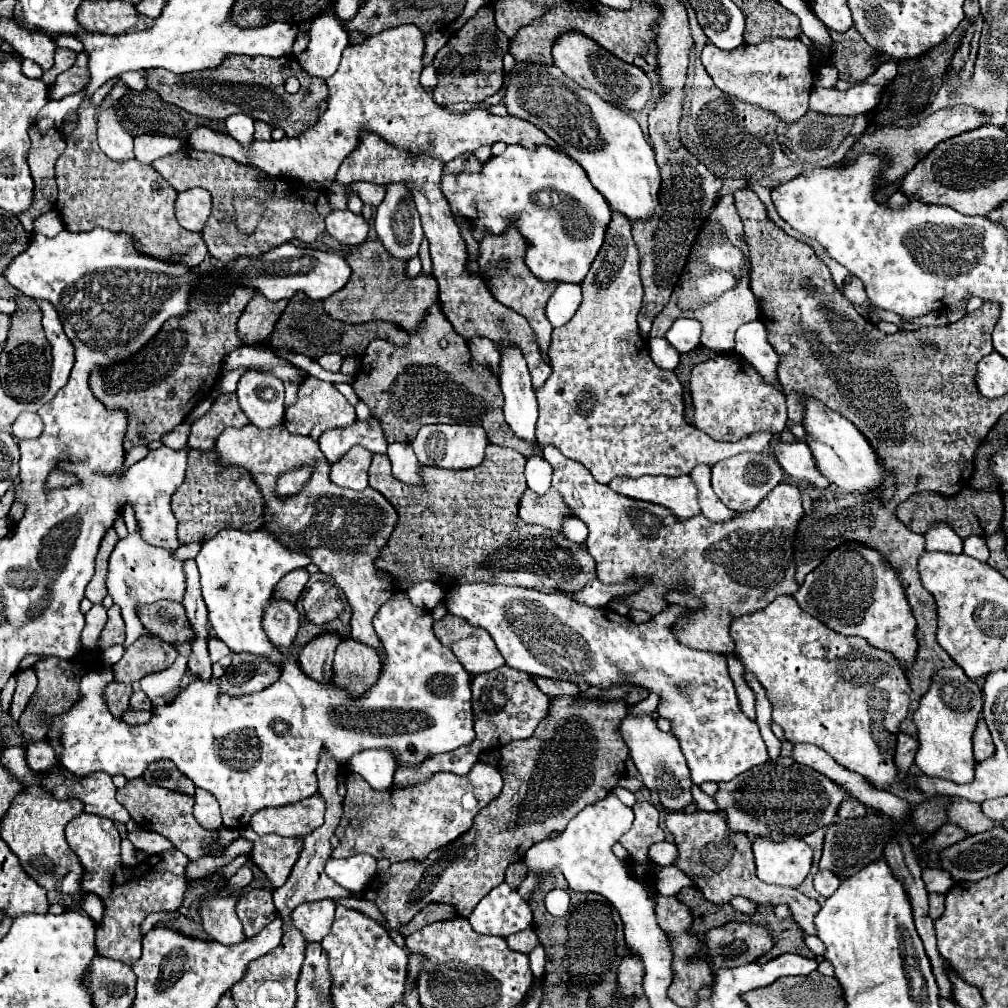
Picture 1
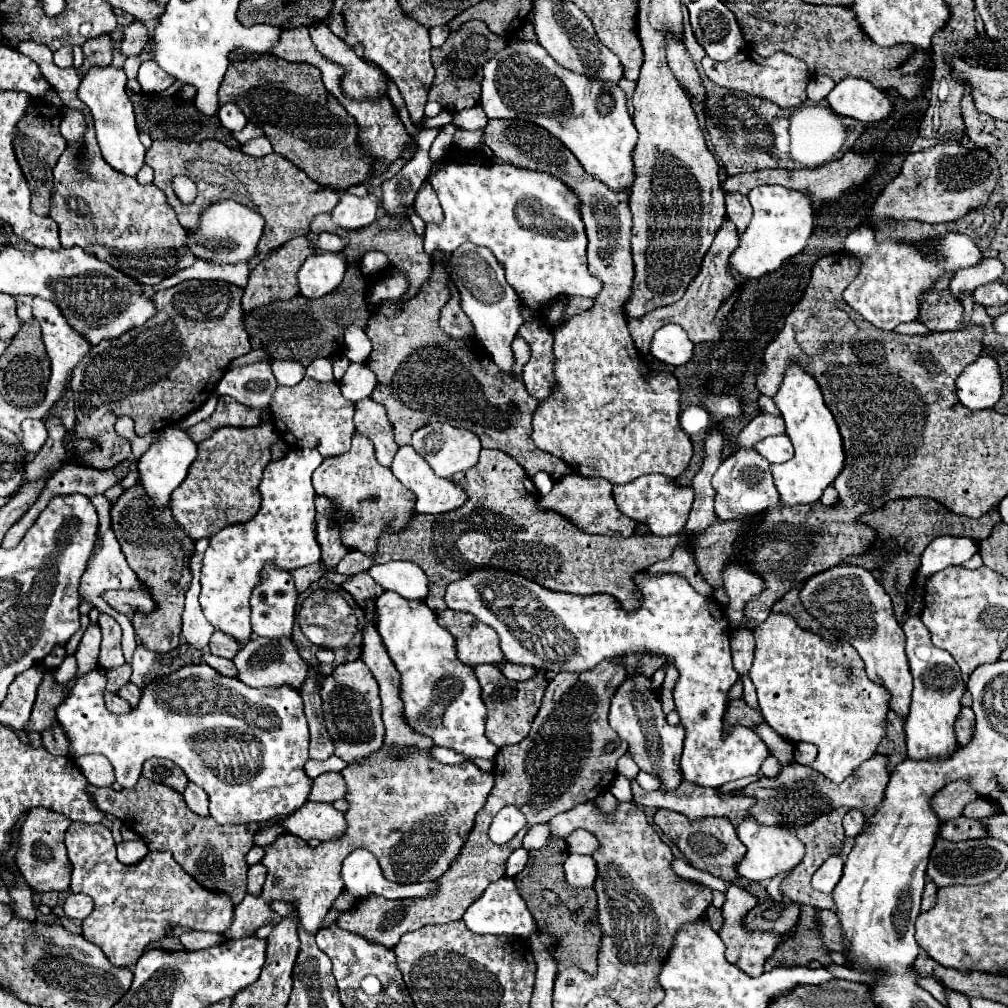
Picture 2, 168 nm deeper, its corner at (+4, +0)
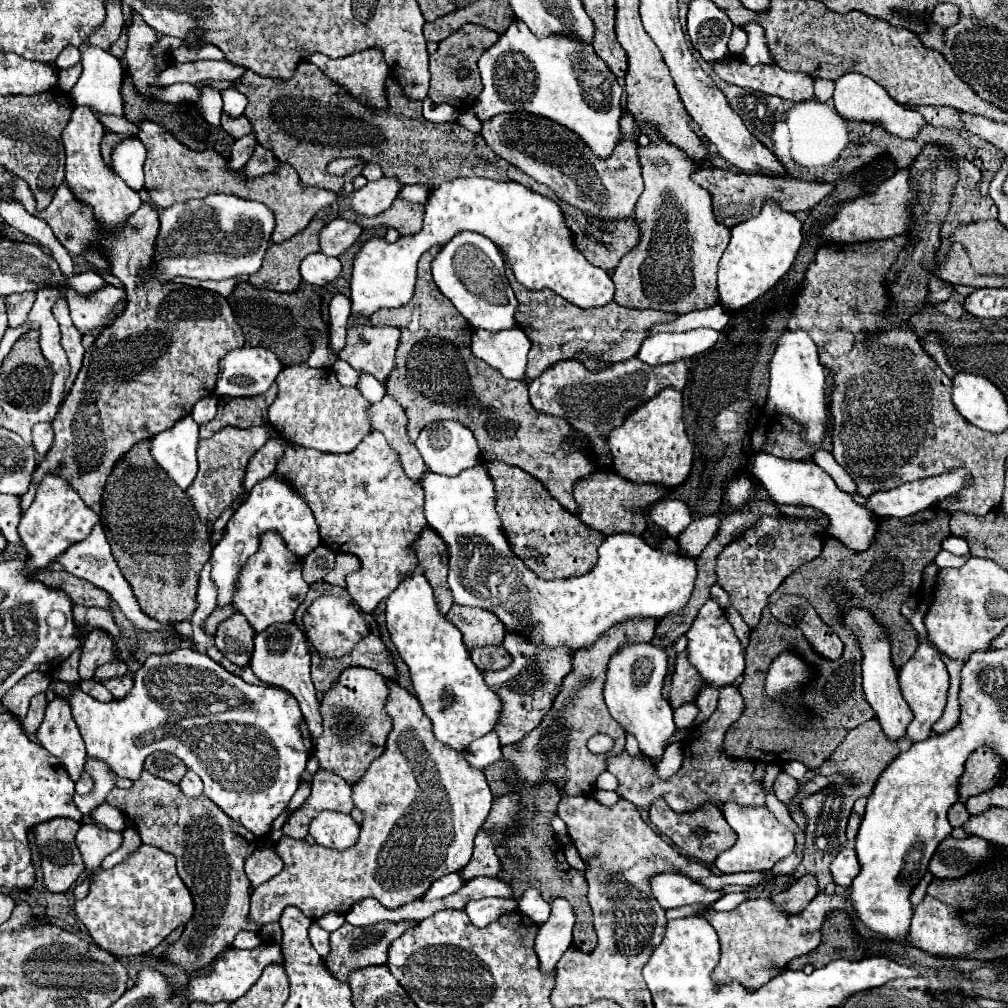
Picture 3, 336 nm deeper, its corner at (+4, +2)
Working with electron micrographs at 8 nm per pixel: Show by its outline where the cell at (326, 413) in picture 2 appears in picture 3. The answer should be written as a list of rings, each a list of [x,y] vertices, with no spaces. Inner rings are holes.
[[[308,365],[284,367],[276,377],[278,395],[268,407],[270,425],[288,445],[312,447],[324,453],[348,453],[370,431],[366,409],[368,401],[356,387],[338,383],[332,369],[312,369]]]

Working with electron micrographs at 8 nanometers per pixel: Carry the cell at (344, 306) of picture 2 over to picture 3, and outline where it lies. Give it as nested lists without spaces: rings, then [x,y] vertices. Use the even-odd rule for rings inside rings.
[[[376,227],[376,229],[364,229],[360,239],[348,249],[348,253],[340,255],[342,259],[342,273],[338,279],[330,285],[324,287],[314,287],[308,283],[300,283],[298,291],[294,293],[276,293],[270,289],[258,289],[252,287],[248,281],[240,281],[234,289],[234,293],[228,297],[232,303],[234,315],[244,331],[246,337],[246,347],[264,347],[270,349],[282,365],[294,365],[294,363],[304,363],[308,355],[314,351],[314,341],[308,337],[308,331],[318,331],[318,333],[328,333],[330,331],[330,315],[328,315],[328,303],[334,295],[350,295],[350,273],[352,273],[352,263],[362,245],[372,239],[372,237],[384,237],[386,229]],[[294,319],[294,321],[290,321]],[[310,319],[320,319],[320,321],[310,321]]]

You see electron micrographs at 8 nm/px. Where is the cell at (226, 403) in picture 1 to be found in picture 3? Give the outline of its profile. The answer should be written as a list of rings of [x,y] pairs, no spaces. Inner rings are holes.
[[[276,385],[260,397],[220,397],[216,417],[200,425],[200,439],[210,439],[226,425],[248,429],[260,423],[268,423],[268,407],[276,397]]]

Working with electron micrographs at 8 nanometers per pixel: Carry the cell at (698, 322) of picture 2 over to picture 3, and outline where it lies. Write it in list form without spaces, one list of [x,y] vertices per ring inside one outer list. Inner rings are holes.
[[[506,271],[506,275],[518,299],[518,311],[516,311],[518,325],[532,341],[532,351],[528,355],[528,369],[526,369],[528,379],[540,375],[546,367],[550,367],[560,359],[574,359],[576,351],[600,355],[608,363],[630,359],[638,353],[652,325],[672,323],[680,317],[676,313],[666,313],[656,309],[630,309],[614,301],[610,301],[604,307],[582,309],[562,299],[554,291],[524,291],[524,287],[520,287],[516,279],[512,279],[512,271]]]

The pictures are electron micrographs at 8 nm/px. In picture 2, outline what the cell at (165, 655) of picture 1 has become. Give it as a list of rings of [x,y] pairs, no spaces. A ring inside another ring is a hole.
[[[140,479],[130,489],[124,489],[124,493],[112,503],[110,519],[112,531],[118,537],[128,565],[152,593],[152,599],[156,599],[156,609],[152,613],[134,613],[134,631],[140,643],[150,651],[168,653],[178,647],[184,595],[192,581],[190,557],[194,555],[196,541],[188,537],[184,529],[180,529],[180,525],[176,525],[176,519],[170,511],[170,503],[164,505],[164,509],[156,509],[156,505],[152,505],[152,501],[144,497],[144,487],[140,485]]]

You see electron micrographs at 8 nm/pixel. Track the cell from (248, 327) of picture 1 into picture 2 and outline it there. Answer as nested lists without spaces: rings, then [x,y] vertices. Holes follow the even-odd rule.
[[[296,237],[288,243],[284,243],[280,249],[276,249],[272,255],[264,257],[252,271],[250,271],[250,279],[248,285],[244,289],[244,297],[242,297],[242,309],[250,311],[254,307],[278,301],[278,299],[292,299],[298,293],[298,281],[296,281],[296,273],[300,269],[300,265],[306,261],[306,257],[310,257],[314,253],[314,245],[308,241],[308,237]]]

